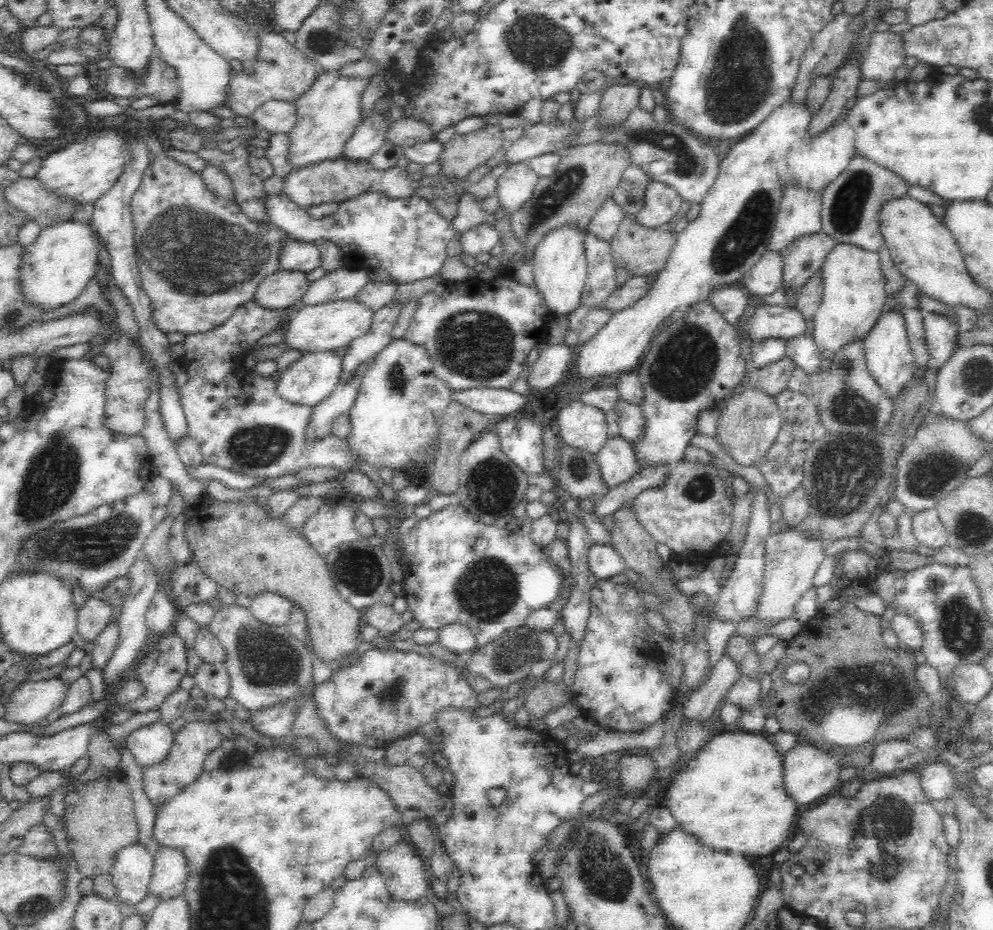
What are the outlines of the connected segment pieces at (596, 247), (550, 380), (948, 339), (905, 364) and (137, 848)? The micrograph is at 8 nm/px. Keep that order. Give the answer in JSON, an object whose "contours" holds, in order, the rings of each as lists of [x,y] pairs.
{"contours":[[[[592,231],[583,234],[585,257],[587,258],[586,284],[582,290],[582,305],[596,307],[616,286],[615,268],[611,259],[611,246],[606,239]]],[[[564,344],[546,346],[538,358],[532,361],[528,371],[530,388],[550,388],[556,385],[568,369],[572,361],[573,350]]],[[[923,311],[923,317],[928,348],[926,367],[938,375],[958,347],[958,332],[956,327],[940,314]]],[[[890,312],[882,314],[876,325],[865,336],[864,340],[865,360],[870,375],[882,389],[890,401],[894,402],[902,394],[902,390],[913,381],[913,368],[915,360],[909,346],[906,326],[898,313]]],[[[140,842],[118,849],[109,874],[116,887],[115,897],[119,902],[130,906],[149,894],[154,853]]]]}

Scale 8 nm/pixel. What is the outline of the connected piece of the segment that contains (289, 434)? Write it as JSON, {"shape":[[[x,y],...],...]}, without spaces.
{"shape":[[[252,300],[242,304],[223,326],[186,336],[182,342],[185,354],[179,362],[188,377],[187,384],[181,388],[181,396],[188,421],[189,437],[199,446],[205,464],[262,480],[297,473],[308,467],[332,467],[341,473],[354,471],[354,468],[359,468],[359,464],[346,453],[345,439],[339,439],[330,432],[330,436],[324,440],[305,444],[305,430],[311,407],[291,404],[278,397],[276,383],[269,377],[254,375],[253,372],[236,372],[236,376],[232,376],[231,355],[247,351],[250,346],[257,344],[262,336],[272,332],[284,312],[285,308],[262,308]]]}

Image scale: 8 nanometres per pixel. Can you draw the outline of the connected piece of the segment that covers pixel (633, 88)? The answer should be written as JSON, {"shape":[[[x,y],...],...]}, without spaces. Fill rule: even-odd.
{"shape":[[[638,82],[612,83],[608,85],[602,95],[600,110],[603,124],[618,124],[628,116],[628,111],[640,102],[640,88]]]}

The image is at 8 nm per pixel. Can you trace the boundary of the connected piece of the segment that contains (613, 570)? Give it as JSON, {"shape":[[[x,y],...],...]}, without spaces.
{"shape":[[[592,543],[588,547],[587,563],[589,574],[600,580],[608,579],[626,570],[623,558],[610,543]]]}

